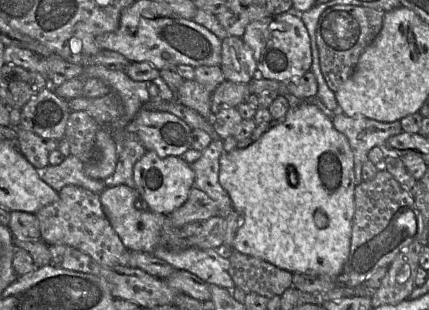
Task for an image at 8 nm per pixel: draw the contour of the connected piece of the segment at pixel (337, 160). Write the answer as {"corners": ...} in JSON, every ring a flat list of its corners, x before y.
{"corners":[[299,100,286,116,246,148,224,152,220,159,219,182,241,216,231,251,257,257,290,273,336,277,350,250,354,216,355,168,345,135,337,131,328,113,313,101]]}

